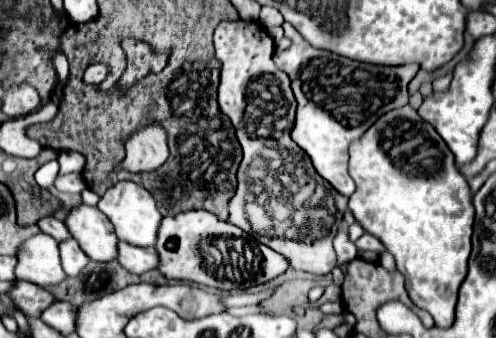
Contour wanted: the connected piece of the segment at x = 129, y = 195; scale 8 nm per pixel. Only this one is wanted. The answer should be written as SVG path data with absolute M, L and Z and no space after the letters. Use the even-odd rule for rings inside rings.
M118 181L114 187L106 191L106 195L100 199L98 209L114 223L116 235L120 241L126 241L136 247L154 247L158 229L162 223L162 213L158 211L156 199L148 189L134 181Z

